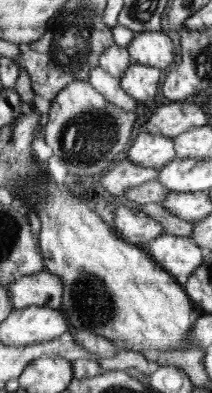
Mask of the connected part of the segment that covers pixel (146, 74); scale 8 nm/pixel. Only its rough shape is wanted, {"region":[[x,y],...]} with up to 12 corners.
{"region":[[131,62],[120,77],[127,95],[157,93],[162,71]]}

